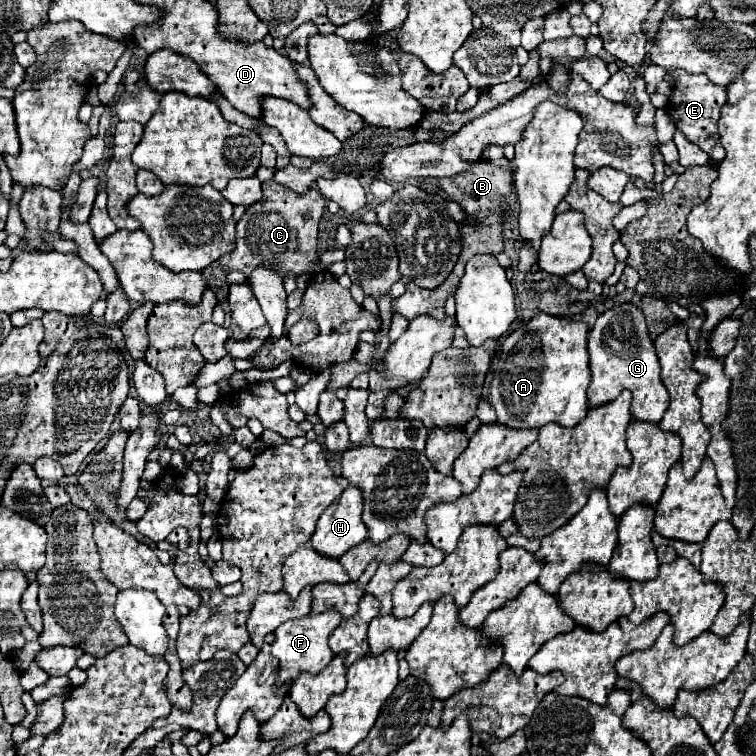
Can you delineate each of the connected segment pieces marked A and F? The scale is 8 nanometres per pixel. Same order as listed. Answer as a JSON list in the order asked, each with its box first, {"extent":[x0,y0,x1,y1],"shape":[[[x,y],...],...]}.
[{"extent":[488,312,590,428],"shape":[[[542,312],[512,332],[502,344],[488,396],[498,422],[510,428],[542,428],[550,422],[572,428],[582,422],[588,412],[586,390],[590,384],[586,340],[588,326],[584,322]]]},{"extent":[272,610,342,688],"shape":[[[328,610],[324,614],[308,614],[298,620],[288,620],[280,628],[274,630],[276,640],[272,644],[272,656],[278,658],[278,662],[280,662],[278,686],[286,684],[290,688],[300,674],[304,674],[304,672],[318,674],[318,672],[322,672],[322,668],[326,668],[326,664],[330,664],[334,654],[328,648],[328,638],[340,622],[342,622],[342,616],[334,610]]]}]

